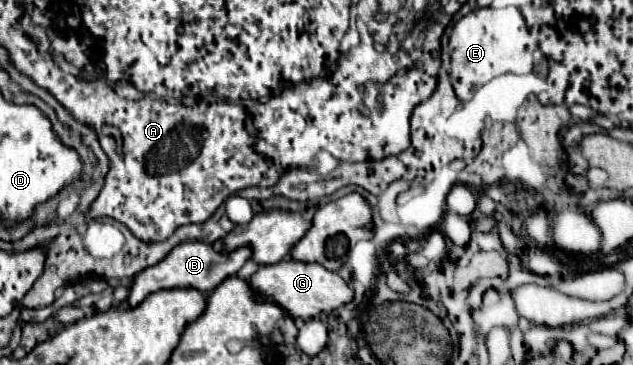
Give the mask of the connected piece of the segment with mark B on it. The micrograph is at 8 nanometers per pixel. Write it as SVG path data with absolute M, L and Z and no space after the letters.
M183 242L183 244L175 246L171 250L171 254L167 258L163 258L159 264L149 266L147 270L143 270L141 274L135 276L133 288L129 292L129 304L137 306L149 294L153 294L157 290L165 290L165 288L197 288L203 294L207 294L207 292L215 290L215 286L219 286L225 278L235 276L249 258L251 258L249 246L241 246L239 250L233 250L231 254L223 254L221 250L215 250L213 244Z

